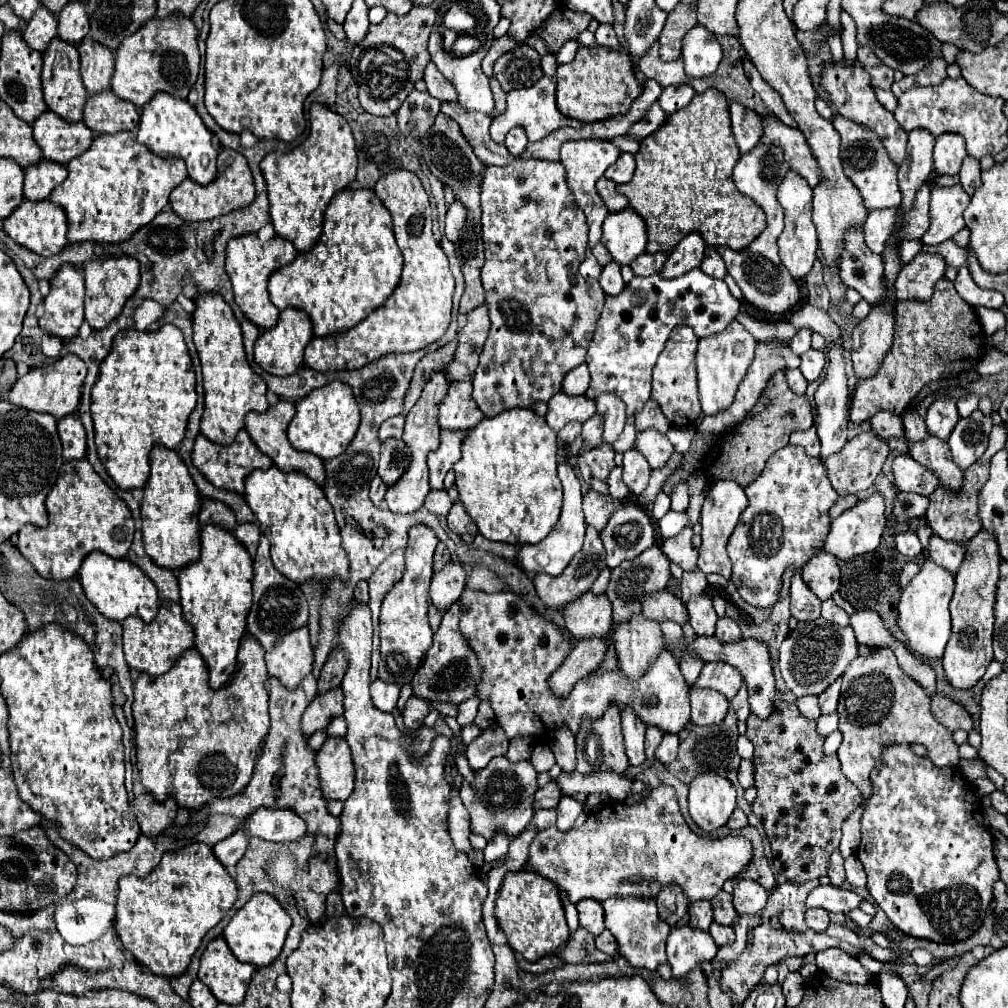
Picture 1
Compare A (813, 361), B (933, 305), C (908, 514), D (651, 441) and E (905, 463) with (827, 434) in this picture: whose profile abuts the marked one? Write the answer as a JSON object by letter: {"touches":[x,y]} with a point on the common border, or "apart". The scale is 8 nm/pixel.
{"A":{"touches":[825,367]},"B":{"touches":[848,411]},"C":"apart","D":"apart","E":"apart"}

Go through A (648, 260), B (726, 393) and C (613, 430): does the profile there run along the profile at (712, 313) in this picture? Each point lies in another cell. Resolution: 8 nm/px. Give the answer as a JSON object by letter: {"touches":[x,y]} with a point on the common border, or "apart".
{"A":{"touches":[647,275]},"B":{"touches":[718,333]},"C":{"touches":[616,399]}}

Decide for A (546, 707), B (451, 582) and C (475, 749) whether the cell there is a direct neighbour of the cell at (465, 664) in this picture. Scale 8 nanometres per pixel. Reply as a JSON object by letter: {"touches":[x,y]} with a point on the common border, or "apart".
{"A":{"touches":[470,646]},"B":{"touches":[450,606]},"C":"apart"}

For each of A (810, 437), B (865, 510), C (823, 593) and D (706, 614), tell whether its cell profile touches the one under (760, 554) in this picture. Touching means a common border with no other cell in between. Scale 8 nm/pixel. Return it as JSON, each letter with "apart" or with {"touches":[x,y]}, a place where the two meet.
{"A":{"touches":[804,450]},"B":{"touches":[827,534]},"C":{"touches":[808,560]},"D":"apart"}

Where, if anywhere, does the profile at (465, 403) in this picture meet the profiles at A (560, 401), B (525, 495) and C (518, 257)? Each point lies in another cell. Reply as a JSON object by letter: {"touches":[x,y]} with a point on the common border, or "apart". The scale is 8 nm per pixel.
{"A":"apart","B":{"touches":[476,423]},"C":{"touches":[474,400]}}

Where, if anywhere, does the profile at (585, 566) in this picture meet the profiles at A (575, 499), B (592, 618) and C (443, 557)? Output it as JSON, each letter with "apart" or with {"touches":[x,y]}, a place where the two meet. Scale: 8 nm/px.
{"A":{"touches":[569,561]},"B":{"touches":[575,600]},"C":"apart"}

